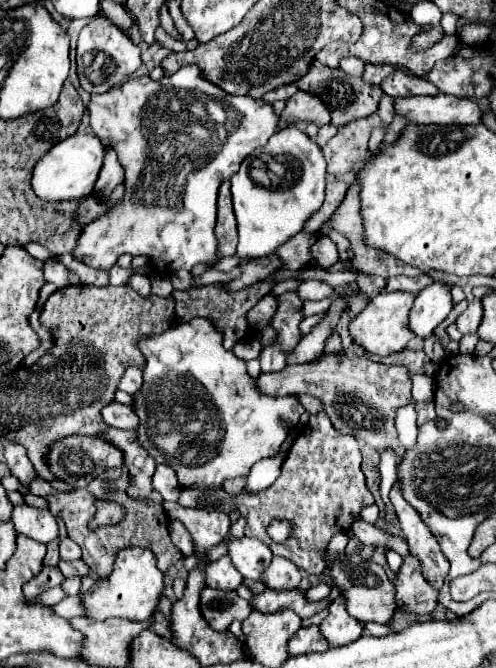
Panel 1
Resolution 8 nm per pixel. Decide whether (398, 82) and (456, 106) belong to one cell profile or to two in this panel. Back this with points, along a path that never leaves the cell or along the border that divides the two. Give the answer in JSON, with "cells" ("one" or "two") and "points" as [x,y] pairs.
{"cells":"two","points":[[394,100],[399,98],[415,96],[436,96],[440,93]]}

